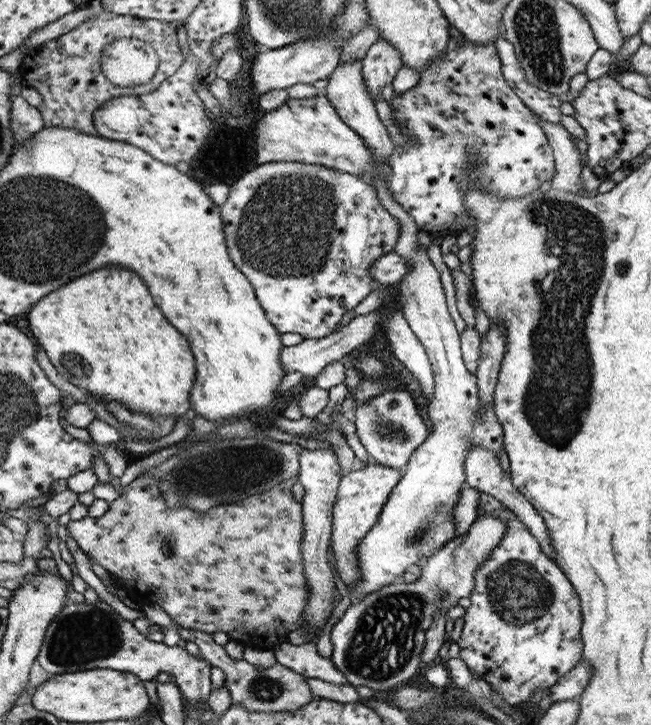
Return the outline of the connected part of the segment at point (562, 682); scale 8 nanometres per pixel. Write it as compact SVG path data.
M577 664L569 672L555 681L547 691L551 691L551 703L577 698L586 689L592 668L589 664Z

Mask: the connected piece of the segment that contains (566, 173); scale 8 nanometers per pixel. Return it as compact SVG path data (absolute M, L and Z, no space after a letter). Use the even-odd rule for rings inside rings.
M537 116L537 120L540 121L552 148L555 175L550 180L551 189L582 196L585 188L583 188L583 180L579 178L582 166L578 161L580 153L577 149L576 139L569 135L560 124L543 121L539 116Z

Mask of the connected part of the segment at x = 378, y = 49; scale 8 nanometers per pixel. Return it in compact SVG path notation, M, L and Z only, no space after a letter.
M377 39L365 52L360 62L361 76L368 92L367 96L374 104L378 94L381 95L378 93L381 88L391 83L400 70L401 56L389 42L385 42L385 39Z

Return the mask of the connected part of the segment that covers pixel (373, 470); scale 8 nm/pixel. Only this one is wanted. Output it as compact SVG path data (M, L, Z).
M369 461L366 465L356 465L340 478L334 505L332 506L330 546L338 576L347 588L357 584L359 578L357 564L357 544L377 522L381 509L391 489L397 484L401 472Z

